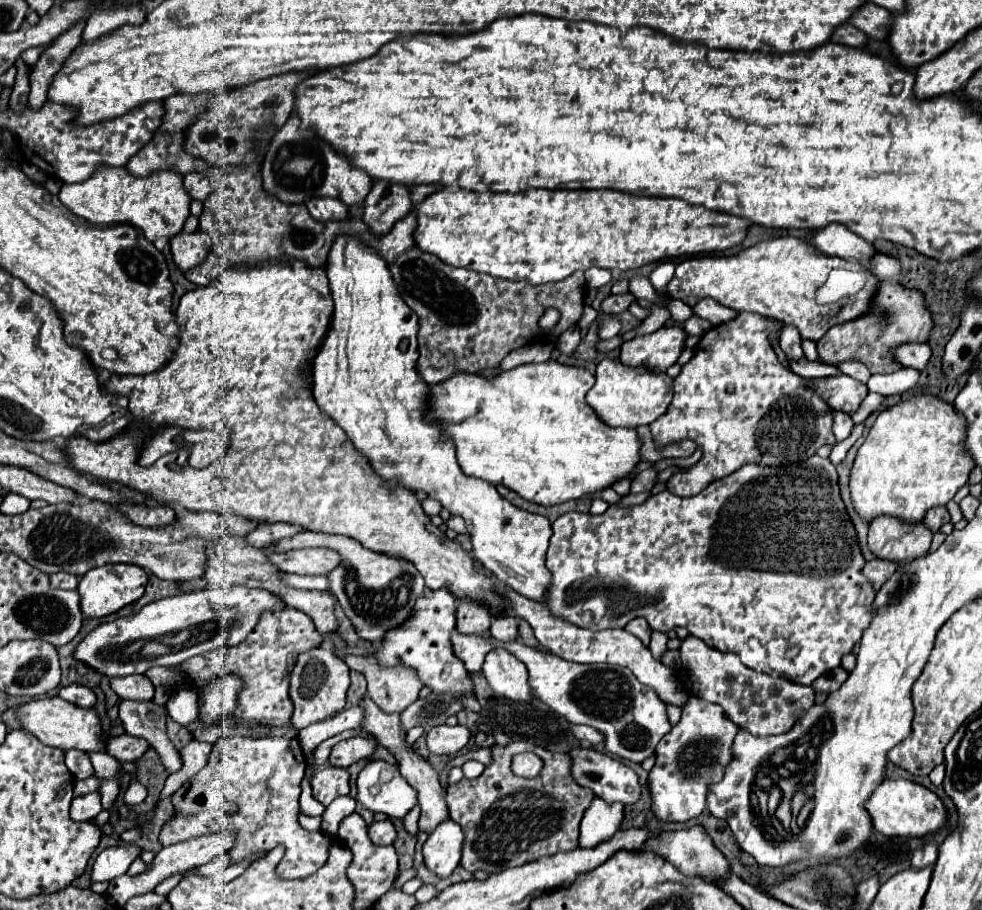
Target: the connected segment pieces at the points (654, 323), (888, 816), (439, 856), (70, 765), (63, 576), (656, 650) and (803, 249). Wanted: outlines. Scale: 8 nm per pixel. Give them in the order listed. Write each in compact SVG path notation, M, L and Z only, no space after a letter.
M653 305L653 307L651 307L651 315L639 325L639 329L627 331L627 333L623 335L623 342L629 341L629 339L633 339L633 337L637 337L637 335L645 335L645 333L653 333L653 331L657 331L661 325L665 325L665 321L667 321L669 317L671 317L671 315L669 315L667 307Z
M885 777L871 799L867 799L865 809L869 811L873 829L887 837L923 837L927 833L937 833L947 821L947 811L941 799L933 791L907 779Z
M447 819L435 827L423 845L423 857L429 871L439 877L449 877L459 865L463 849L463 829L459 823Z
M65 751L65 761L67 761L67 769L73 773L75 779L87 779L93 775L93 765L89 761L89 755L83 751Z
M55 573L51 575L51 585L57 587L57 589L75 589L79 583L77 575L71 575L71 573Z
M659 631L652 632L649 649L656 659L660 660L663 653L668 650L666 645L667 641L668 636L666 633L661 633Z
M779 237L771 241L757 243L733 257L701 257L687 259L677 265L675 277L671 279L667 291L673 299L681 299L693 307L703 297L713 297L715 301L725 301L721 305L735 311L751 311L769 319L777 319L785 325L795 325L801 333L801 339L819 341L833 325L857 319L869 311L873 295L877 295L877 277L867 283L853 299L843 297L837 303L817 305L815 293L827 281L831 269L855 269L855 261L843 261L839 257L823 257L815 253L815 247L801 243L795 237Z

